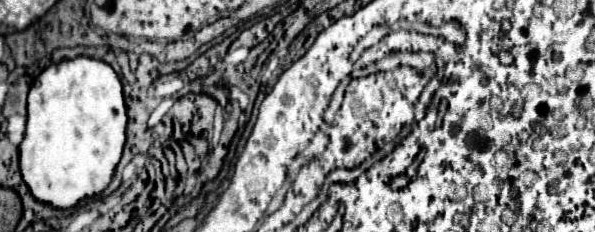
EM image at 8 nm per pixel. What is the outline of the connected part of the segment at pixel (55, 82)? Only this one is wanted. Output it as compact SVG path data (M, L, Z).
M76 56L42 70L28 92L28 122L20 144L20 172L32 196L54 208L72 208L84 198L100 194L112 180L126 140L126 104L118 74L102 60Z

